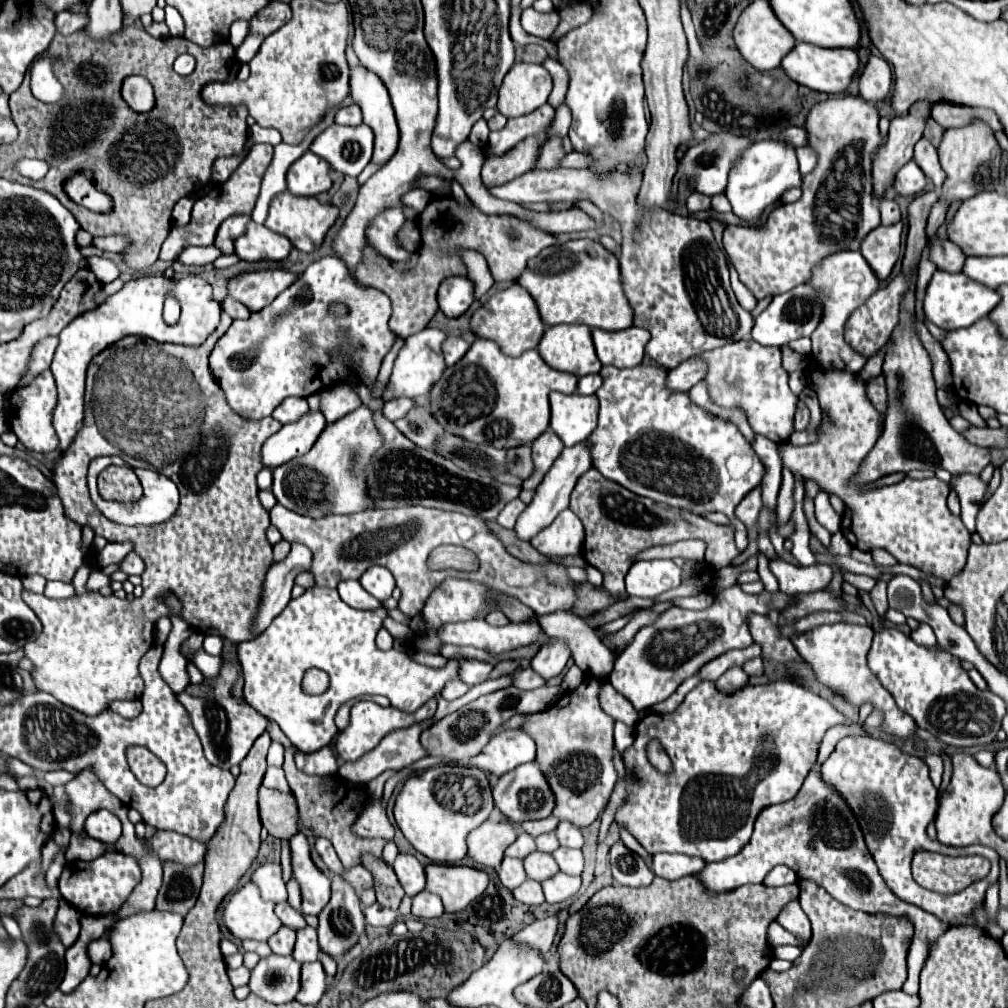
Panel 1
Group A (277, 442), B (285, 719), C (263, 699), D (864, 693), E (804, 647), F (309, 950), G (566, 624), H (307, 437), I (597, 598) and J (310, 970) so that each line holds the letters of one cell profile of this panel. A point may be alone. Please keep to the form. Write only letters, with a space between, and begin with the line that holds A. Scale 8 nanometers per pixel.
A H
B C
D E
F
G
I
J

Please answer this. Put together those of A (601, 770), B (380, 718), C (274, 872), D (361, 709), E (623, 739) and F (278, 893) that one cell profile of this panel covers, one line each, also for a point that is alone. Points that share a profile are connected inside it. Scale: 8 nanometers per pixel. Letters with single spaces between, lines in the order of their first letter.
A
B D
C F
E

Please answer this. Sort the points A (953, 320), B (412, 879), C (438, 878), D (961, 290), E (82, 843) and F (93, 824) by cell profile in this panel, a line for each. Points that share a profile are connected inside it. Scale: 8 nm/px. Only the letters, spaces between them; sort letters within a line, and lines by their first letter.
A D
B
C
E
F

